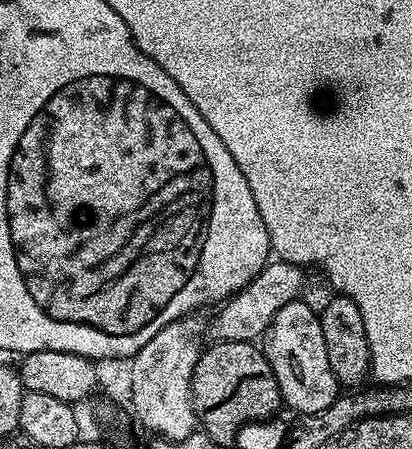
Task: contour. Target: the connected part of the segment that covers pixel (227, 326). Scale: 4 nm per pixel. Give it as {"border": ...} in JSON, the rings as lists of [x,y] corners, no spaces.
{"border":[[[272,260],[242,291],[222,302],[219,314],[205,325],[205,337],[208,342],[249,341],[258,342],[266,333],[273,315],[285,307],[285,303],[300,300],[303,289],[304,270],[288,261]]]}

